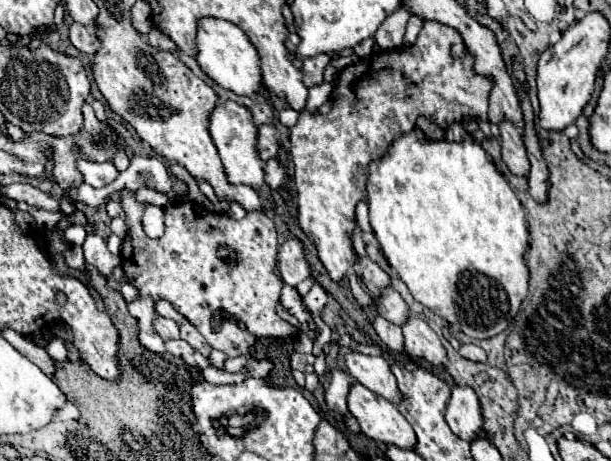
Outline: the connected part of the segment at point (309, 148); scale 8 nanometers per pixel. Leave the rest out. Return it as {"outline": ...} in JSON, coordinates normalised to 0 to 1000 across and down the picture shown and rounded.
{"outline":[[[696,46],[696,54],[689,59],[686,76],[682,76],[682,89],[676,98],[660,98],[660,102],[650,102],[650,106],[624,106],[624,111],[610,111],[607,119],[588,128],[584,137],[574,137],[568,141],[565,150],[552,154],[548,163],[548,184],[545,184],[545,202],[542,202],[542,219],[545,219],[545,232],[535,249],[512,249],[512,245],[493,245],[486,271],[476,280],[476,341],[480,341],[480,354],[483,354],[483,393],[486,393],[486,449],[489,449],[489,488],[493,497],[499,501],[499,510],[516,527],[519,536],[519,549],[522,549],[522,562],[529,566],[529,575],[535,579],[538,597],[545,610],[555,610],[568,584],[581,570],[581,540],[578,540],[578,497],[584,492],[584,479],[581,479],[581,445],[588,436],[601,436],[601,414],[597,414],[597,397],[604,393],[604,354],[607,349],[617,349],[630,336],[637,310],[643,310],[643,302],[656,297],[660,289],[669,289],[679,280],[679,258],[686,249],[699,254],[702,262],[715,267],[722,280],[732,280],[741,262],[745,267],[758,267],[764,258],[787,258],[787,262],[797,262],[797,236],[800,236],[800,197],[807,193],[807,171],[794,167],[794,163],[781,163],[774,154],[774,119],[764,111],[751,67],[741,67],[741,59],[728,59],[725,50],[715,50],[715,46]]]}

